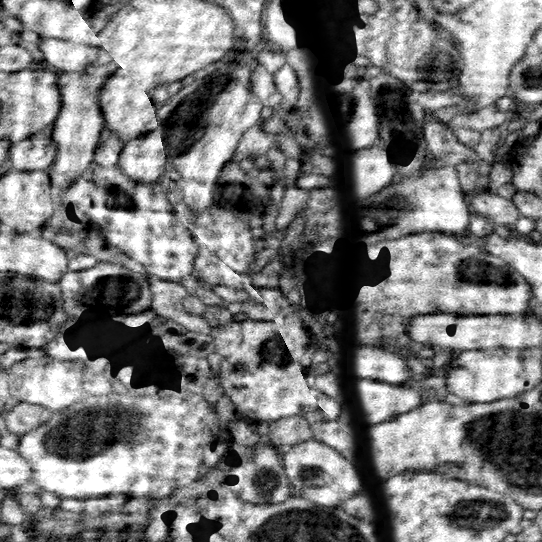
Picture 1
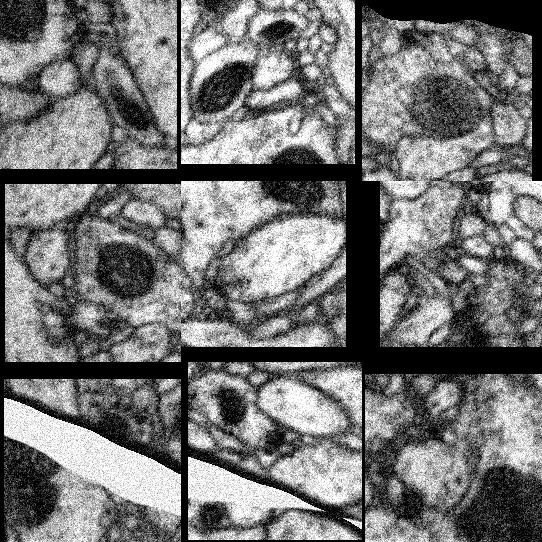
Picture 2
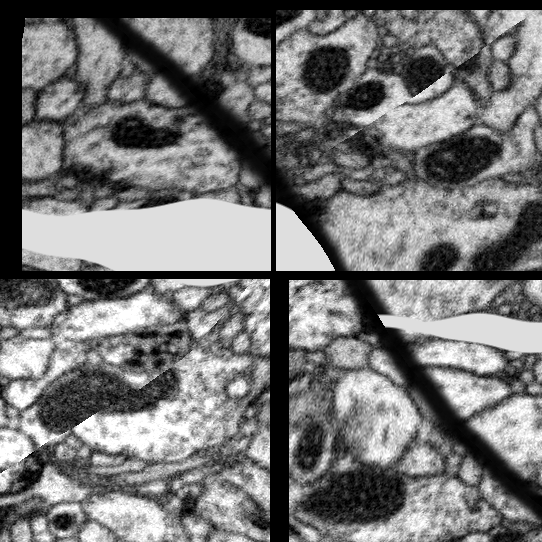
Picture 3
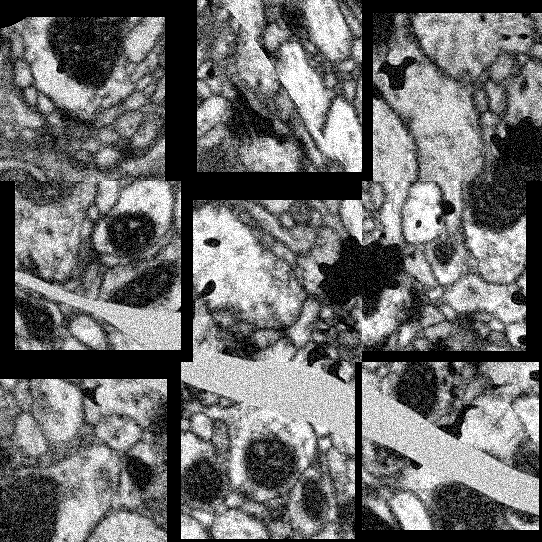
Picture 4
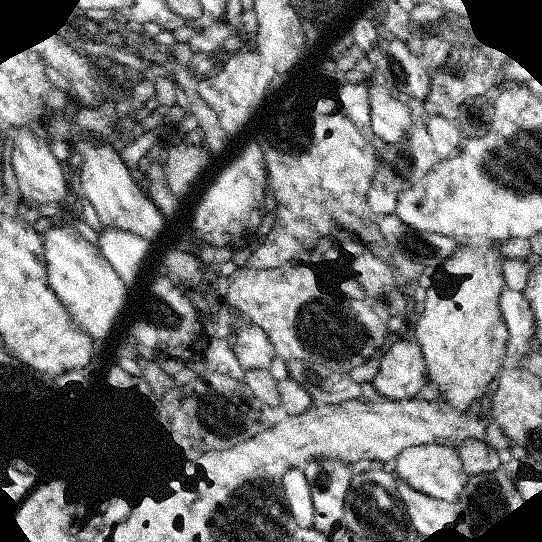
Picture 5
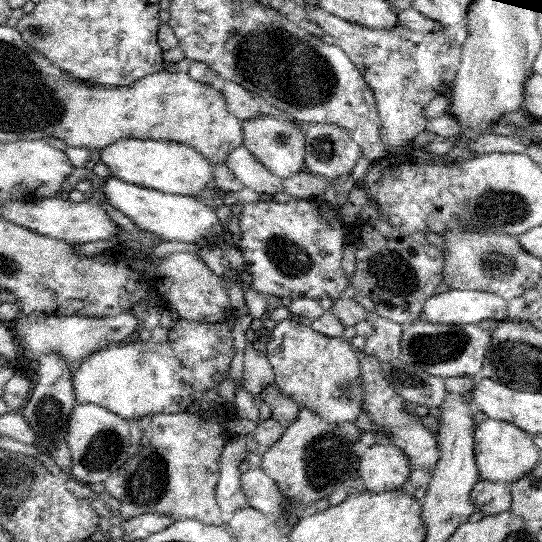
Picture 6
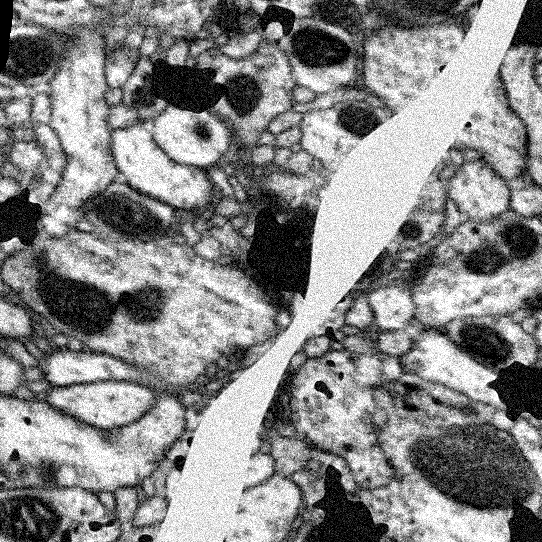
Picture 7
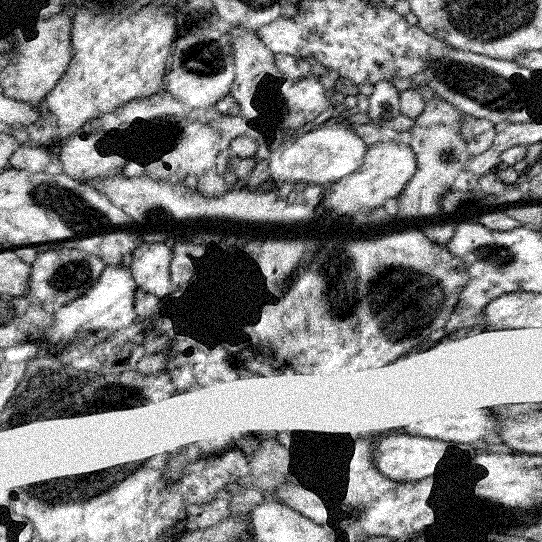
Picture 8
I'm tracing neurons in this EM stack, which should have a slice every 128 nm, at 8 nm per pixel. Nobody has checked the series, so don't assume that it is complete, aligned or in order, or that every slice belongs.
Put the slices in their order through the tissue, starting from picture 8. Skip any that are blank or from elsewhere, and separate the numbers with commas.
8, 7, 3, 1, 6, 4, 5, 2

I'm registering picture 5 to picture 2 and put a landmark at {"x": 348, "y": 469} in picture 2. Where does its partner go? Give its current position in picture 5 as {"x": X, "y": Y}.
{"x": 81, "y": 270}

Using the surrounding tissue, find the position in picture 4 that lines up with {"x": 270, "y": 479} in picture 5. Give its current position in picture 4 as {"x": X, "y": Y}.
{"x": 422, "y": 498}

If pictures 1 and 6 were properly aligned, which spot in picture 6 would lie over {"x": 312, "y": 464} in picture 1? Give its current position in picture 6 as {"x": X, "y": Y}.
{"x": 275, "y": 146}

